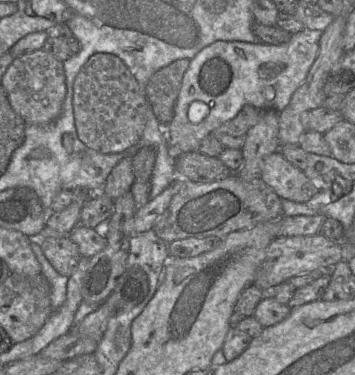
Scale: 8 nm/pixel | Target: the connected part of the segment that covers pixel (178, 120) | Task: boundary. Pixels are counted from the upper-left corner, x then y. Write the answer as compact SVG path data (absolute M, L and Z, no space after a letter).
M302 30L292 34L290 40L280 45L266 45L261 43L247 43L241 41L216 41L198 52L191 60L189 67L184 73L180 92L176 100L174 114L171 121L164 126L167 135L167 143L171 150L171 155L176 157L182 153L197 151L200 142L218 128L220 125L232 120L241 111L243 106L252 105L260 110L273 110L280 113L290 102L294 92L301 86L306 79L310 68L312 67L319 51L319 36L322 32Z

